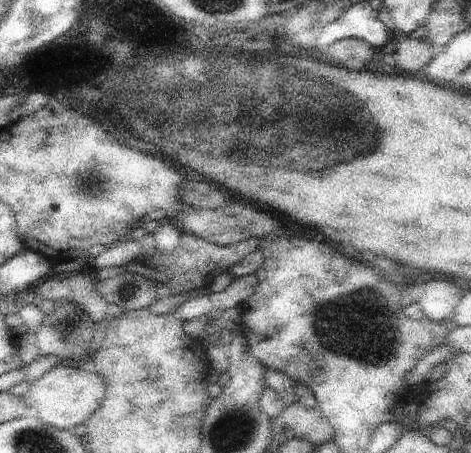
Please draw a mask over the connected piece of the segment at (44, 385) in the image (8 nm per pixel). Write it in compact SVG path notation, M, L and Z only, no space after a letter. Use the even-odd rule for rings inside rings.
M57 365L30 385L30 390L22 398L31 414L37 416L42 423L59 430L70 431L86 423L102 407L107 396L104 382L91 367L80 369Z

